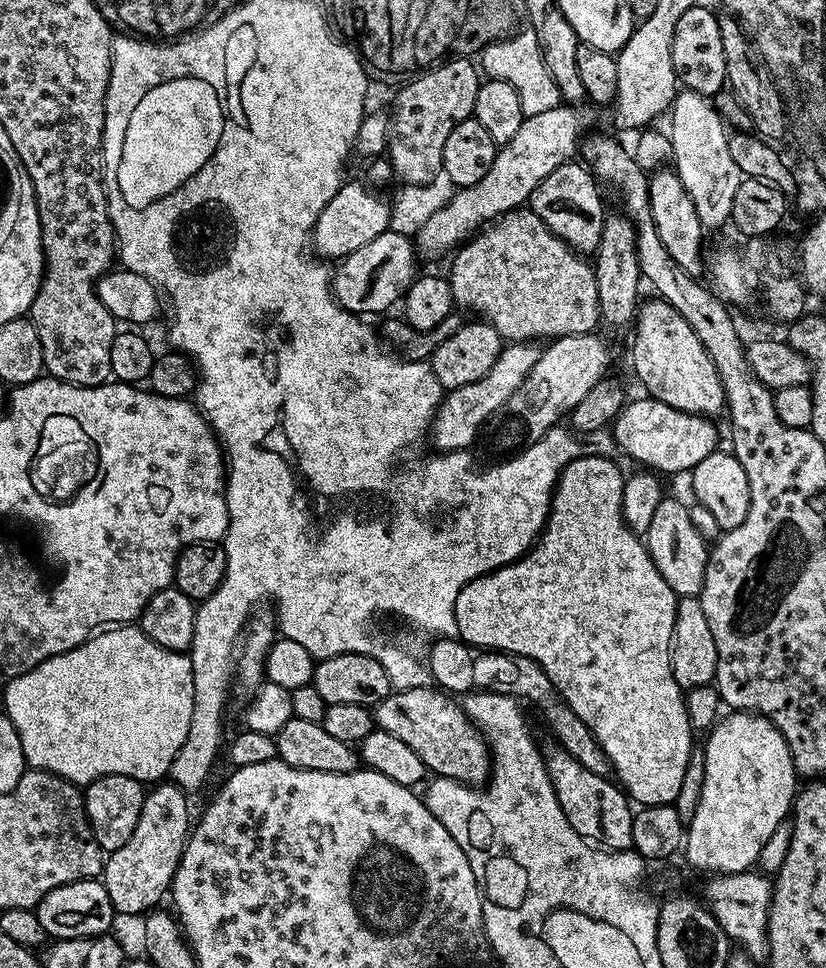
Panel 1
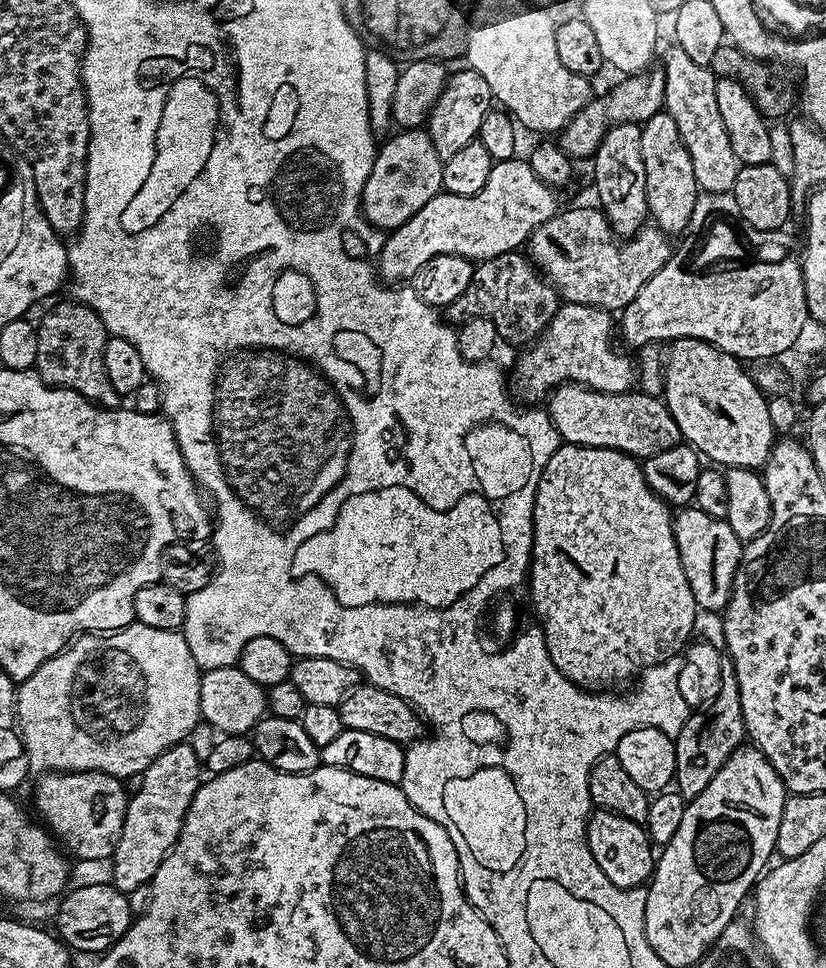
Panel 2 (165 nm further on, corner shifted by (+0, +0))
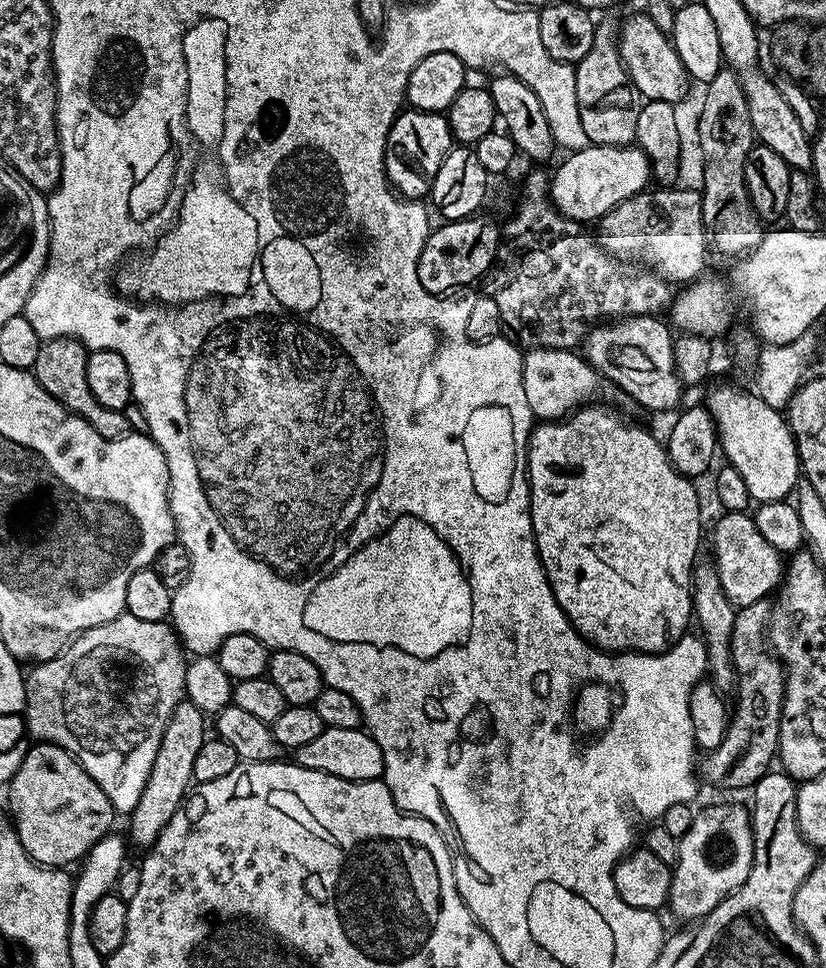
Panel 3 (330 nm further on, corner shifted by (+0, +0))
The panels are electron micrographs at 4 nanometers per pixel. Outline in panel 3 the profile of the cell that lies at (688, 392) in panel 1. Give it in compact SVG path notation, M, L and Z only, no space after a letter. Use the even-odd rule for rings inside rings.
M720 384L708 392L708 415L716 426L718 448L734 469L739 483L760 504L787 501L802 479L800 456L788 421L777 409L766 406L755 391Z

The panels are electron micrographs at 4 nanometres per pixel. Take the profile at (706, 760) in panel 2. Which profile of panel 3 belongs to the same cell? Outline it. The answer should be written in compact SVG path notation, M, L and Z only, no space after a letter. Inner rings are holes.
M759 600L736 609L730 650L736 668L736 708L731 709L728 729L718 747L699 761L698 776L708 784L751 789L773 767L780 750L780 720L784 717L784 665L770 651L766 639L772 604Z

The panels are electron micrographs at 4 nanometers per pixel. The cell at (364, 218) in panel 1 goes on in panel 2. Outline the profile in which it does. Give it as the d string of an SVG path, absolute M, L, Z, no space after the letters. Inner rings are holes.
M409 128L397 131L379 145L376 161L370 170L370 178L366 178L364 193L360 196L360 210L365 220L373 229L391 230L402 226L430 198L434 198L442 191L442 170L444 161L438 150L428 137L424 128Z

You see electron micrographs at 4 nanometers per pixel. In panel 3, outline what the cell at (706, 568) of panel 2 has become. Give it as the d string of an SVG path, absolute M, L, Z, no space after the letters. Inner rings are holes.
M728 512L712 528L712 552L716 555L714 567L722 582L722 590L730 603L745 608L759 600L768 600L779 589L786 571L785 561L762 533L755 519L744 512Z

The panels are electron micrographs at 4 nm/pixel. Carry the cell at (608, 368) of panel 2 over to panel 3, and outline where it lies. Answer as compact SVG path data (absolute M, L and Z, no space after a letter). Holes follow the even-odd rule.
M630 316L627 318L616 318L603 326L593 327L588 333L583 345L582 355L601 377L609 385L617 384L628 396L633 396L644 408L652 412L668 412L680 400L680 388L682 381L676 366L676 355L674 354L674 332L663 319L655 316Z

